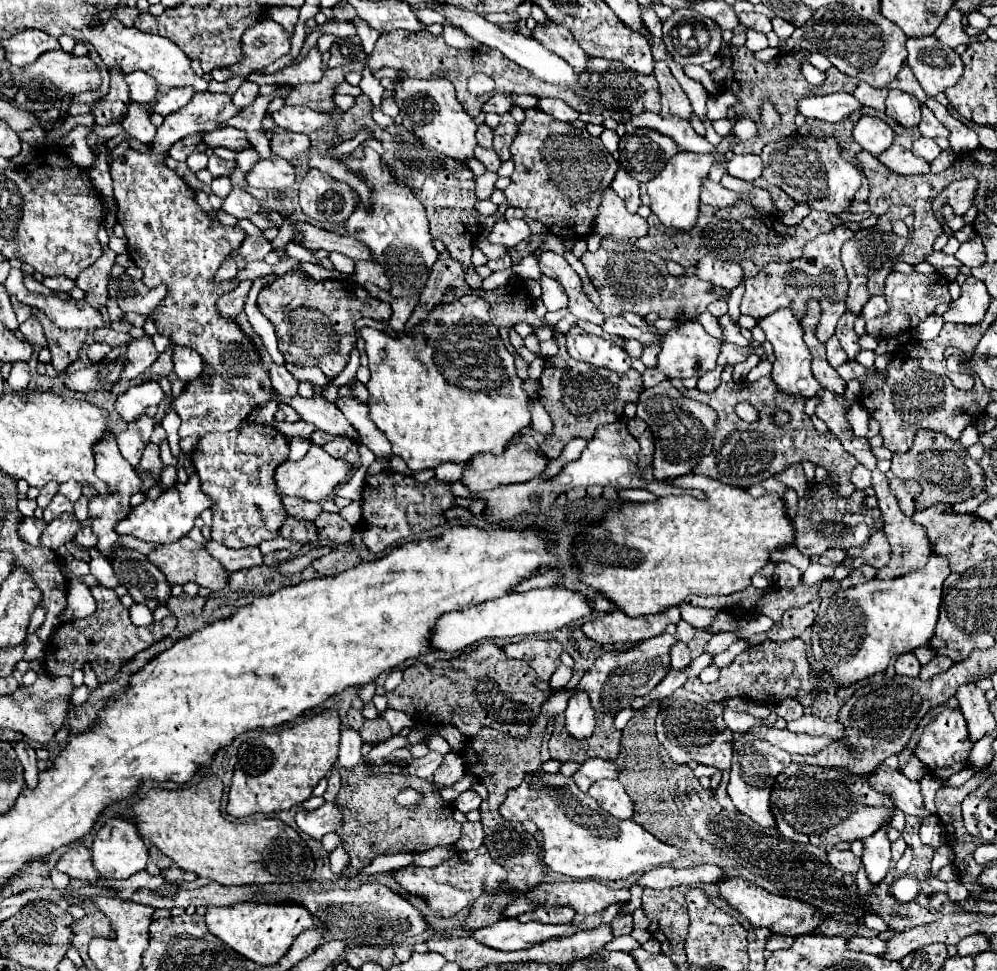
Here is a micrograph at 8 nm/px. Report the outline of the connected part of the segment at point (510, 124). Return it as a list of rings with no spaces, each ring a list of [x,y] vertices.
[[[503,115],[501,123],[495,127],[495,137],[493,137],[493,149],[499,155],[501,163],[505,163],[511,155],[509,155],[509,147],[513,143],[517,135],[517,121],[513,117]]]

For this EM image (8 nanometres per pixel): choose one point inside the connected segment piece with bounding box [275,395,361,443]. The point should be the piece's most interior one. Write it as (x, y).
(324, 415)

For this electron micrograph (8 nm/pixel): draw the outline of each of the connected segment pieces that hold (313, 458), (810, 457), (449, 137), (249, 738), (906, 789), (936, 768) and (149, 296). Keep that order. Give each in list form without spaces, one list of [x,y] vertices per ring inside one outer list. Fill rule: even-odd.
[[[311,445],[309,453],[299,459],[299,461],[285,461],[275,469],[275,483],[279,487],[281,495],[289,495],[289,497],[301,497],[305,501],[325,501],[329,495],[333,495],[333,491],[337,489],[337,485],[341,485],[347,477],[347,473],[351,471],[351,465],[343,459],[333,459],[323,447]]]
[[[761,377],[755,383],[749,383],[749,381],[727,383],[727,385],[721,383],[719,389],[713,393],[701,393],[699,389],[687,391],[681,379],[673,378],[670,381],[685,397],[699,401],[699,403],[707,403],[709,407],[713,407],[717,411],[717,433],[713,435],[713,451],[699,459],[695,473],[707,475],[707,477],[717,479],[717,481],[731,485],[731,487],[747,489],[759,481],[765,481],[765,479],[777,475],[779,471],[783,471],[785,467],[789,467],[793,463],[811,461],[815,465],[825,467],[827,471],[833,471],[833,475],[837,475],[839,497],[849,497],[856,490],[850,477],[857,461],[843,449],[843,445],[839,443],[839,439],[835,435],[831,435],[831,433],[821,435],[813,429],[809,415],[803,411],[805,399],[777,391],[777,387],[773,385],[773,381],[769,377]],[[737,401],[753,403],[759,409],[759,421],[755,421],[755,423],[741,421],[735,415]],[[777,405],[791,413],[791,423],[781,427],[781,429],[775,427],[773,419],[771,419],[773,409]]]
[[[405,79],[395,85],[395,99],[399,105],[401,125],[411,131],[425,145],[433,147],[437,153],[465,165],[467,159],[475,157],[477,147],[477,123],[471,119],[463,105],[457,101],[455,87],[449,79]]]
[[[327,709],[299,725],[283,727],[273,733],[251,731],[245,735],[233,773],[227,813],[235,819],[253,813],[273,813],[301,805],[311,797],[315,785],[327,775],[339,753],[339,725],[337,711]]]
[[[879,763],[867,775],[867,779],[879,793],[889,795],[891,801],[895,803],[895,807],[899,807],[903,813],[915,815],[915,817],[921,817],[921,819],[931,815],[923,805],[923,795],[921,795],[919,783],[907,779],[901,771],[891,769],[885,763]]]
[[[941,711],[923,731],[919,747],[915,751],[915,755],[925,763],[925,767],[941,781],[947,781],[953,773],[963,771],[965,767],[969,767],[969,753],[973,749],[973,743],[969,743],[969,735],[967,735],[967,723],[961,715],[961,711]]]
[[[127,273],[119,275],[117,279],[111,279],[109,285],[109,297],[119,305],[123,313],[141,313],[141,315],[151,315],[157,303],[165,297],[165,287],[145,287],[141,281],[131,281]]]

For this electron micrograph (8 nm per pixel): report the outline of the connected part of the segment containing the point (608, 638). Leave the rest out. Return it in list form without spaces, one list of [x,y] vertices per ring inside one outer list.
[[[669,607],[663,613],[635,617],[635,619],[615,609],[611,613],[597,615],[595,619],[583,623],[581,631],[597,643],[625,643],[625,641],[639,643],[665,633],[665,627],[669,623],[677,623],[679,619],[681,615],[677,607]]]

